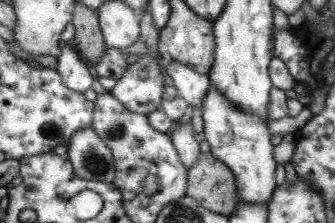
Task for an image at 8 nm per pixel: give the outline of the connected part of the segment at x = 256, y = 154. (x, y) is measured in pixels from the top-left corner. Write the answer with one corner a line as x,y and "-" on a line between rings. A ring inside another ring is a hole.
209,88
202,104
205,140
210,144
210,152
223,161
236,176
240,200
251,205
268,205
276,190
276,174
280,167
273,159
273,144
266,120
255,116
253,112
245,112
239,105
233,104
223,92
217,88

